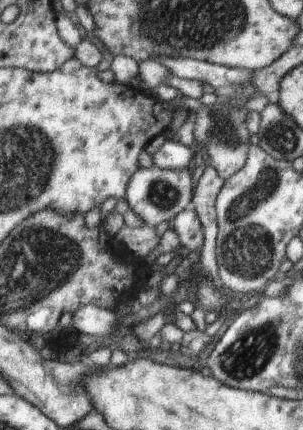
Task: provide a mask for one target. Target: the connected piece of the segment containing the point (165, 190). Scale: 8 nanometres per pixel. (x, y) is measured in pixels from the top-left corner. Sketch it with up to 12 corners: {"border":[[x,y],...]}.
{"border":[[140,168],[125,200],[145,225],[183,213],[187,169]]}

